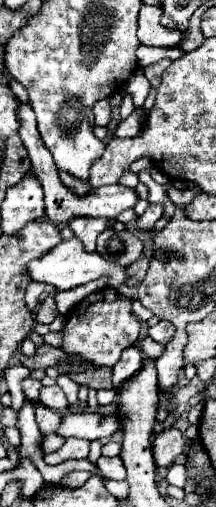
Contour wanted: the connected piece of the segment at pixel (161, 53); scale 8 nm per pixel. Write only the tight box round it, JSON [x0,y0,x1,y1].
[136,45,185,67]

